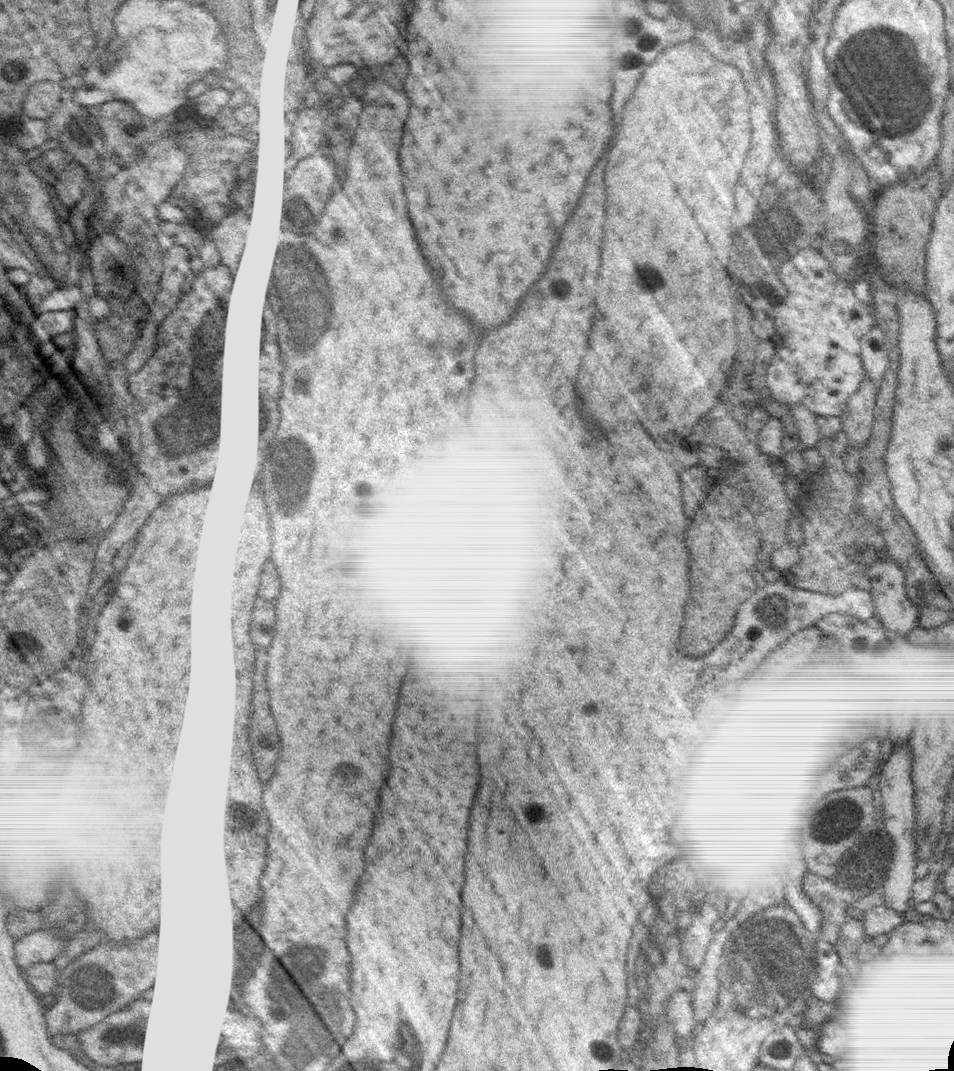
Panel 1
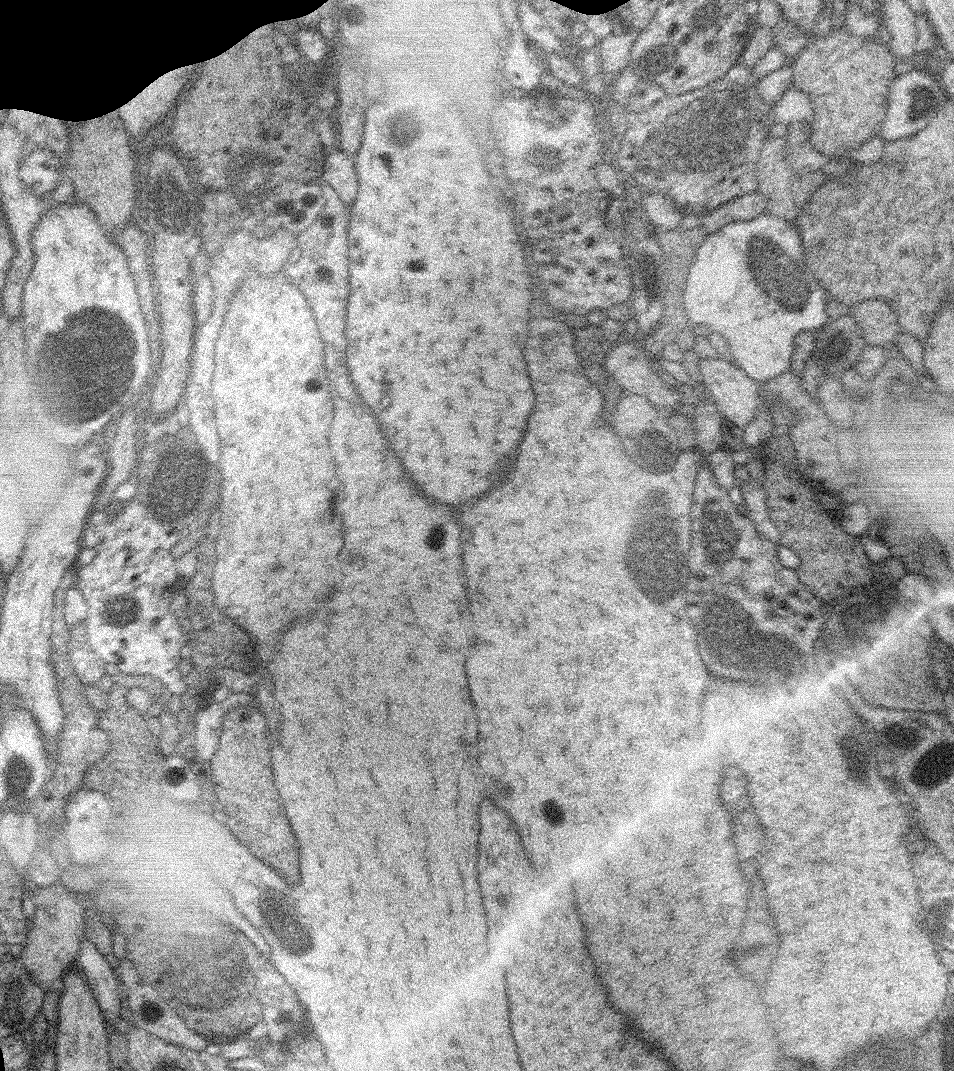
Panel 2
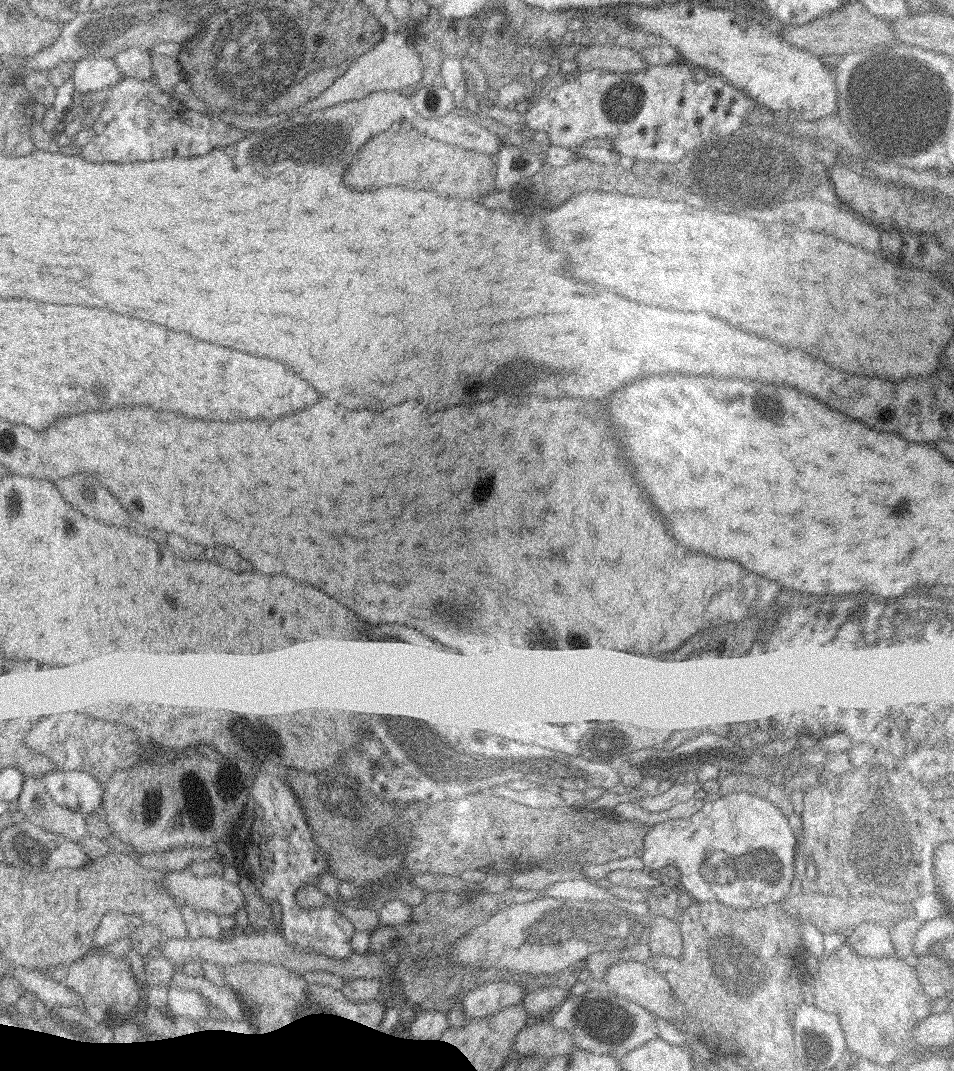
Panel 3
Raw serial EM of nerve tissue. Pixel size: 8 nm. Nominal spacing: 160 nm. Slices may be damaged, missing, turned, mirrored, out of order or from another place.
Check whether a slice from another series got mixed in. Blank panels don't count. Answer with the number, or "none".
none

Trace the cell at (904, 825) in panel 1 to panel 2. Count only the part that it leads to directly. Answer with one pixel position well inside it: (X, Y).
(98, 971)

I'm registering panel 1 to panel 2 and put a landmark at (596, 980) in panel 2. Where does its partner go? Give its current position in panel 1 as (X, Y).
(384, 735)

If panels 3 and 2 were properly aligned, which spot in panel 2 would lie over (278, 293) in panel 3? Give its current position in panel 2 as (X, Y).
(414, 866)

